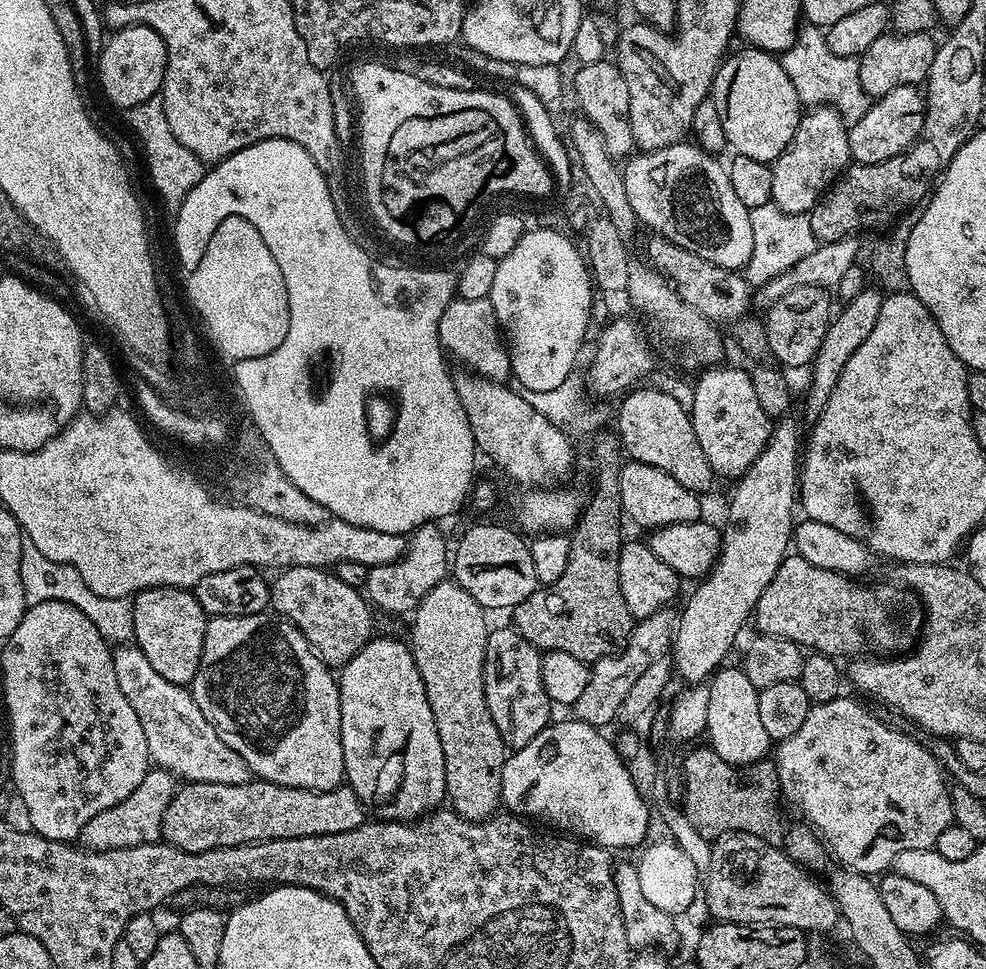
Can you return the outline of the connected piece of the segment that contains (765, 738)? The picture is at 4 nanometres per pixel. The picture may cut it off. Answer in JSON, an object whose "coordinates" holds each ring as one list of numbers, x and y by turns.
{"coordinates":[[724,666,711,677,708,689,708,709,706,710,706,740,712,749,731,764,753,764,765,759,774,741,766,734,758,714,758,689,750,678,746,678,743,667]]}

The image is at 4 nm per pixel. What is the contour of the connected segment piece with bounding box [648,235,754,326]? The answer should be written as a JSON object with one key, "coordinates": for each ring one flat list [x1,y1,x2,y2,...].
{"coordinates":[[653,235,652,241,648,244,648,252,652,255,651,263,657,269,663,271,667,281,676,289,678,295,695,309,701,312,706,319,712,321,717,326,723,324,732,324,748,307,752,304,752,296,754,300,754,288,751,283,739,271,723,268,722,266,714,266,714,262,706,262,706,258,698,258,698,254,694,254,690,250,682,250,682,246,674,246,674,242,663,240,661,236]]}

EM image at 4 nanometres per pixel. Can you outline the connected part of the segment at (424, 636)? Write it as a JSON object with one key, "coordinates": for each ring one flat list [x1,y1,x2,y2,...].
{"coordinates":[[446,578,441,584,434,586,434,590,430,590,430,594,420,600,420,605,410,616,412,657,418,666,430,710,434,714,434,726,438,726,438,738,442,742,447,803,451,811,457,812,462,818,481,822,497,815,501,807,502,770,506,759,504,739,502,734,498,734,498,726,494,726,494,718,490,718,490,710,486,706,484,659,490,624,484,621,484,616,485,609,474,602,474,598,470,598,470,594,466,594,466,590,462,590,462,586,452,578]]}

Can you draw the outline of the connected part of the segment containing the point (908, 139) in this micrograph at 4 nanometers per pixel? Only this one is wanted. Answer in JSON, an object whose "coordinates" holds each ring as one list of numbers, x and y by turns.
{"coordinates":[[914,84,875,97,866,114,848,128,849,157,858,164,877,164,907,152,920,139,920,132,924,129,925,103,925,93]]}

